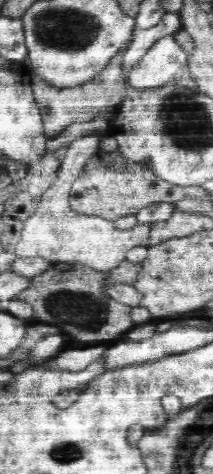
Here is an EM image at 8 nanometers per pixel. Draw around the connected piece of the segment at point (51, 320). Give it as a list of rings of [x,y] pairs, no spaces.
[[[127,259],[108,272],[98,272],[78,263],[53,263],[44,272],[28,278],[30,284],[16,299],[28,302],[36,312],[36,320],[62,328],[78,342],[100,342],[110,340],[116,334],[137,326],[131,317],[131,306],[120,304],[108,296],[107,286],[113,284],[133,285],[142,268],[140,262]]]

